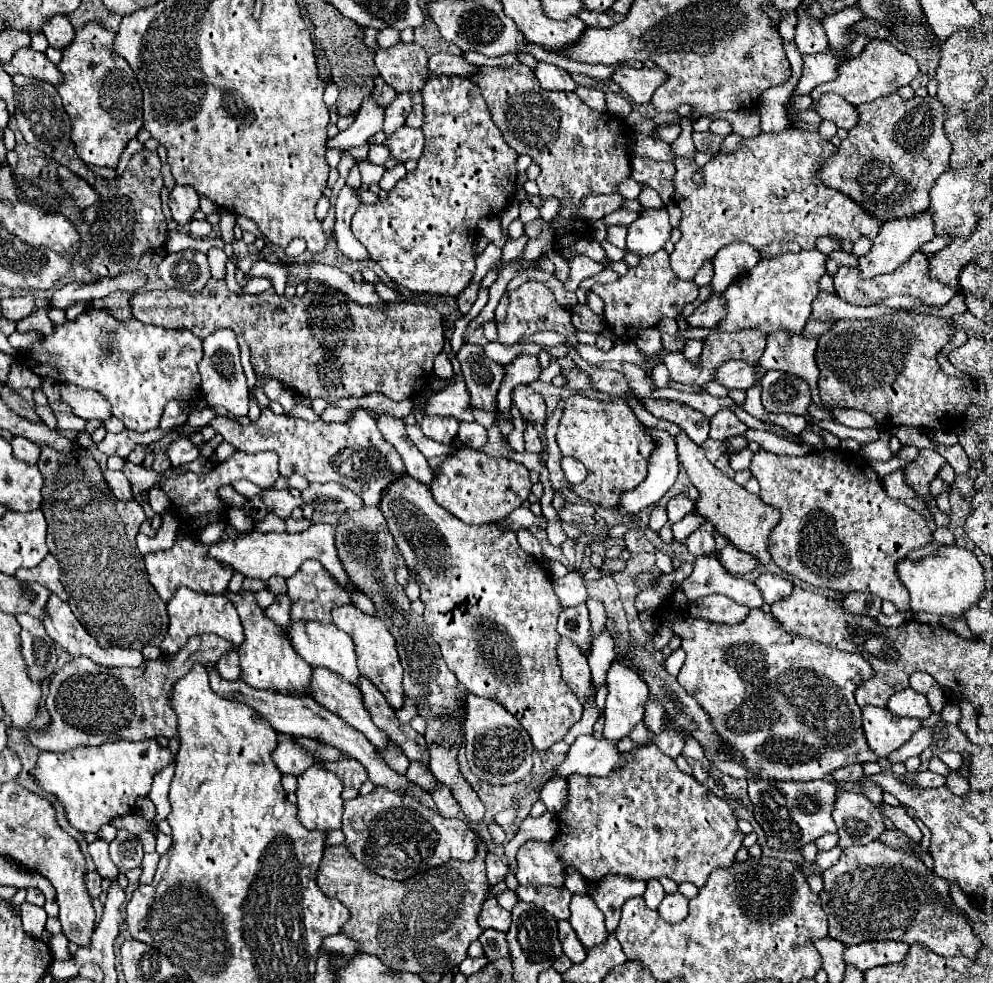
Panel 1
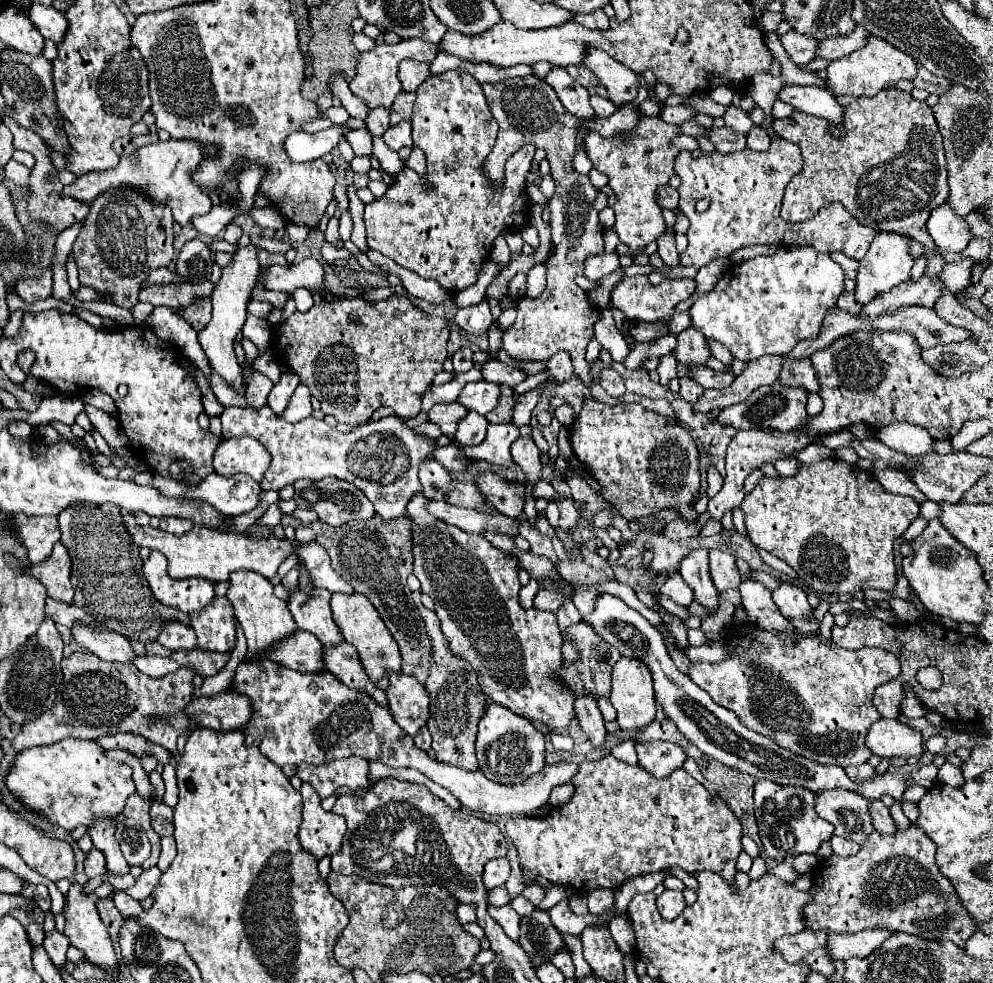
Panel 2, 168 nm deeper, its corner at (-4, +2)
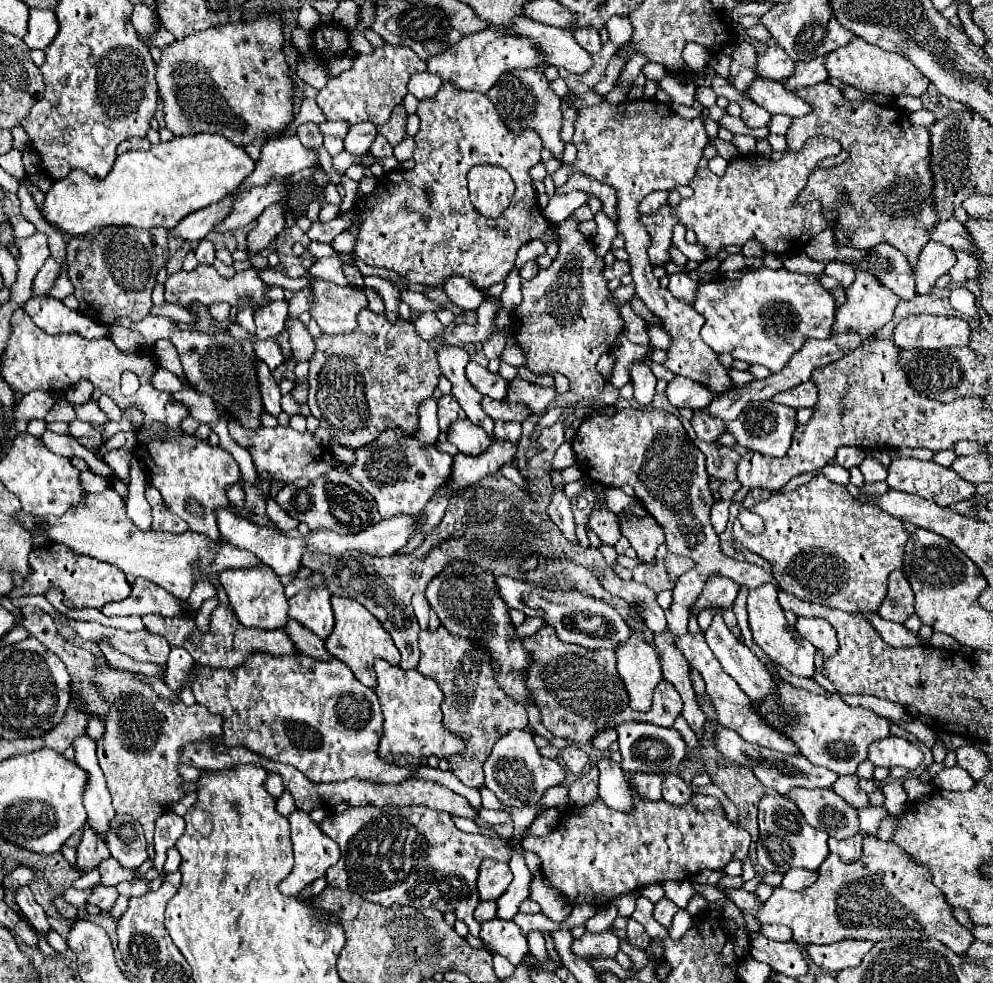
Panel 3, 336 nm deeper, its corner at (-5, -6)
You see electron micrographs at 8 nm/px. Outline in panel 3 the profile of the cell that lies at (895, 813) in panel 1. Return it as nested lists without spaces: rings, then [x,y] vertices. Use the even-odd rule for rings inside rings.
[[[863,835],[862,845],[863,855],[857,863],[841,863],[837,855],[829,853],[819,867],[817,881],[803,891],[777,887],[757,913],[757,919],[787,925],[801,945],[843,939],[937,939],[953,953],[965,955],[975,937],[955,919],[945,895],[931,885],[929,867],[913,863],[901,847],[895,847],[893,841],[881,841],[877,835]]]

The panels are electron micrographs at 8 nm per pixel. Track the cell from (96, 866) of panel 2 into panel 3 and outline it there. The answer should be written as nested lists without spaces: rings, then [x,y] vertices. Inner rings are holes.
[[[83,827],[83,837],[81,843],[77,845],[77,865],[81,873],[91,873],[93,869],[99,867],[99,863],[103,863],[105,859],[109,859],[109,849],[105,845],[105,841],[89,831],[89,827]]]

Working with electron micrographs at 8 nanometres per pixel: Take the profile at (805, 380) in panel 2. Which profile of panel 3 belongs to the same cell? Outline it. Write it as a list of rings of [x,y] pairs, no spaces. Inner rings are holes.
[[[813,381],[801,383],[801,387],[793,387],[793,391],[783,391],[781,395],[773,395],[775,403],[789,405],[793,409],[813,407],[817,403],[817,387]]]

